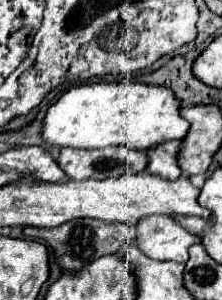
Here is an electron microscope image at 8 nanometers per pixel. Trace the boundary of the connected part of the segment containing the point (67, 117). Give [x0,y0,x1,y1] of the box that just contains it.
[42,83,188,149]

